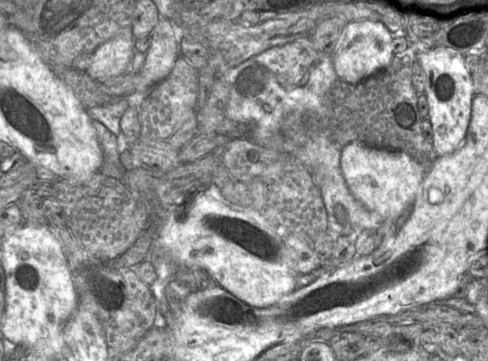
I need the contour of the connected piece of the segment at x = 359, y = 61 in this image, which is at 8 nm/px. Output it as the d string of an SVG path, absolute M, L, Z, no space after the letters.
M364 20L347 23L330 56L337 78L357 84L386 69L394 58L392 40L393 35L380 22Z

